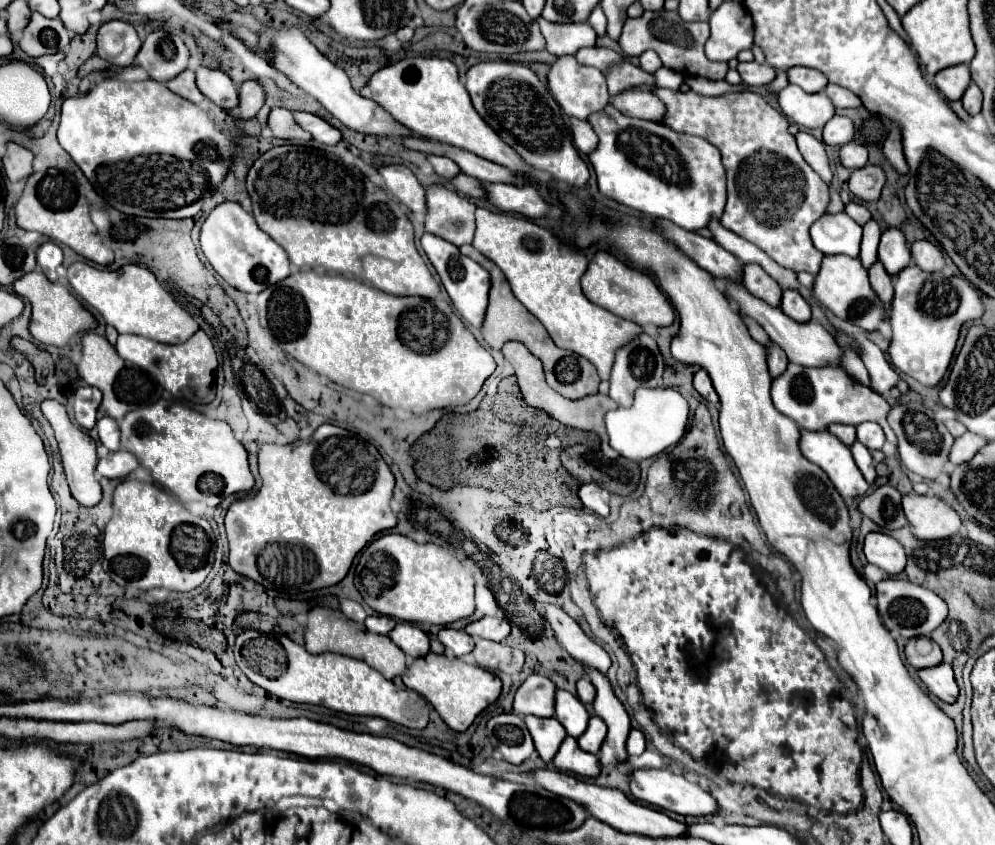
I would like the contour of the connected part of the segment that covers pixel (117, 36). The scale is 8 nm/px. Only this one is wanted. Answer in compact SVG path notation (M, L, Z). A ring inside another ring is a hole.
M111 20L97 32L97 56L115 66L131 66L139 48L141 40L137 38L135 28L127 22Z

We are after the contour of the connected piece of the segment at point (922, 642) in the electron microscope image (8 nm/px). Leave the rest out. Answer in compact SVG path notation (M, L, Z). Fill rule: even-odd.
M925 636L911 638L905 644L905 658L917 670L931 668L931 666L939 666L943 662L941 648L931 638L925 638Z

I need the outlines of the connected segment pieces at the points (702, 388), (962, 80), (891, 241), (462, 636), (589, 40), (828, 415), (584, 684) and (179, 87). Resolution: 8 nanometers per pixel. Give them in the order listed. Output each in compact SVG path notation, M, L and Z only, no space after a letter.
M699 370L697 374L695 374L695 378L693 378L693 386L695 386L695 390L707 400L707 402L711 402L711 404L719 404L719 398L717 398L717 392L713 390L713 384L711 384L711 380L709 380L709 376L707 376L707 372L705 370Z
M957 64L951 68L945 68L941 72L937 72L933 76L933 84L937 86L937 90L951 102L959 100L963 96L963 92L967 90L967 86L971 84L971 74L969 74L969 66L967 64Z
M887 228L881 234L877 260L883 262L883 268L891 276L899 274L899 270L903 270L907 264L911 264L909 246L907 246L905 236L903 236L903 232L899 228Z
M443 628L439 632L439 640L443 646L453 654L453 656L463 656L473 650L473 638L465 630L453 630L453 628Z
M569 22L559 24L559 34L543 34L547 40L545 50L553 56L565 56L575 54L583 46L595 46L595 30L587 22Z
M789 364L787 370L779 378L773 378L771 398L773 398L775 408L781 414L793 418L799 424L799 428L803 428L803 430L825 430L831 424L853 424L853 426L857 426L857 424L867 422L867 420L877 422L883 430L889 428L887 414L889 414L891 406L885 402L885 398L881 394L873 392L871 388L861 386L857 380L853 380L841 368L805 368L805 366L799 366L799 364Z
M581 678L577 682L577 698L583 702L583 704L591 704L593 698L595 698L595 688L593 684L587 680L587 678Z
M189 68L183 70L177 78L169 80L165 86L167 86L171 92L175 92L175 94L179 94L179 96L195 102L195 104L199 104L199 102L205 98L205 96L199 92L199 88L195 86L195 72L189 70Z

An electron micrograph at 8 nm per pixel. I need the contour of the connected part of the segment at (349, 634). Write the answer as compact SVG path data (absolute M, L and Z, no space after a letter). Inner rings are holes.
M311 608L309 620L307 620L307 630L305 630L305 650L311 654L323 654L323 652L337 652L349 658L363 658L369 666L375 666L385 678L395 678L405 672L405 654L399 650L389 636L373 634L365 630L363 624L349 620L343 616L339 610L331 608Z

